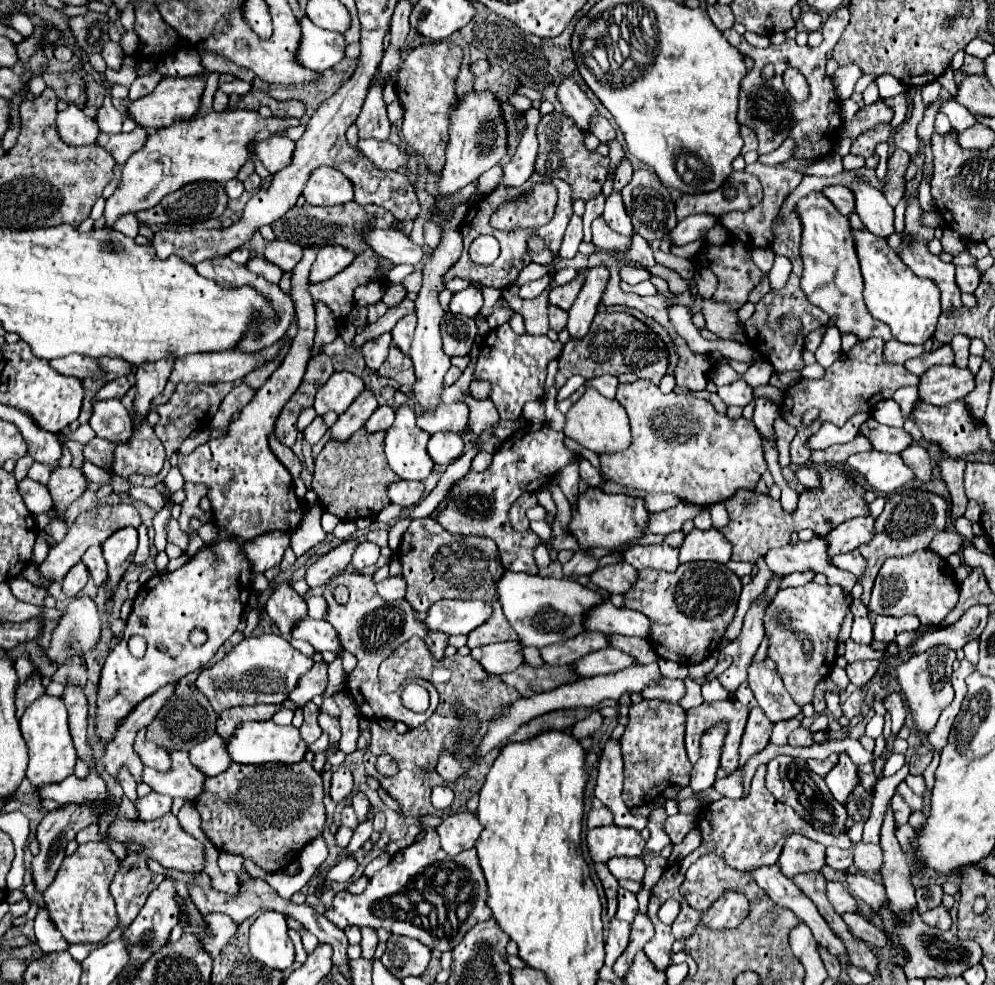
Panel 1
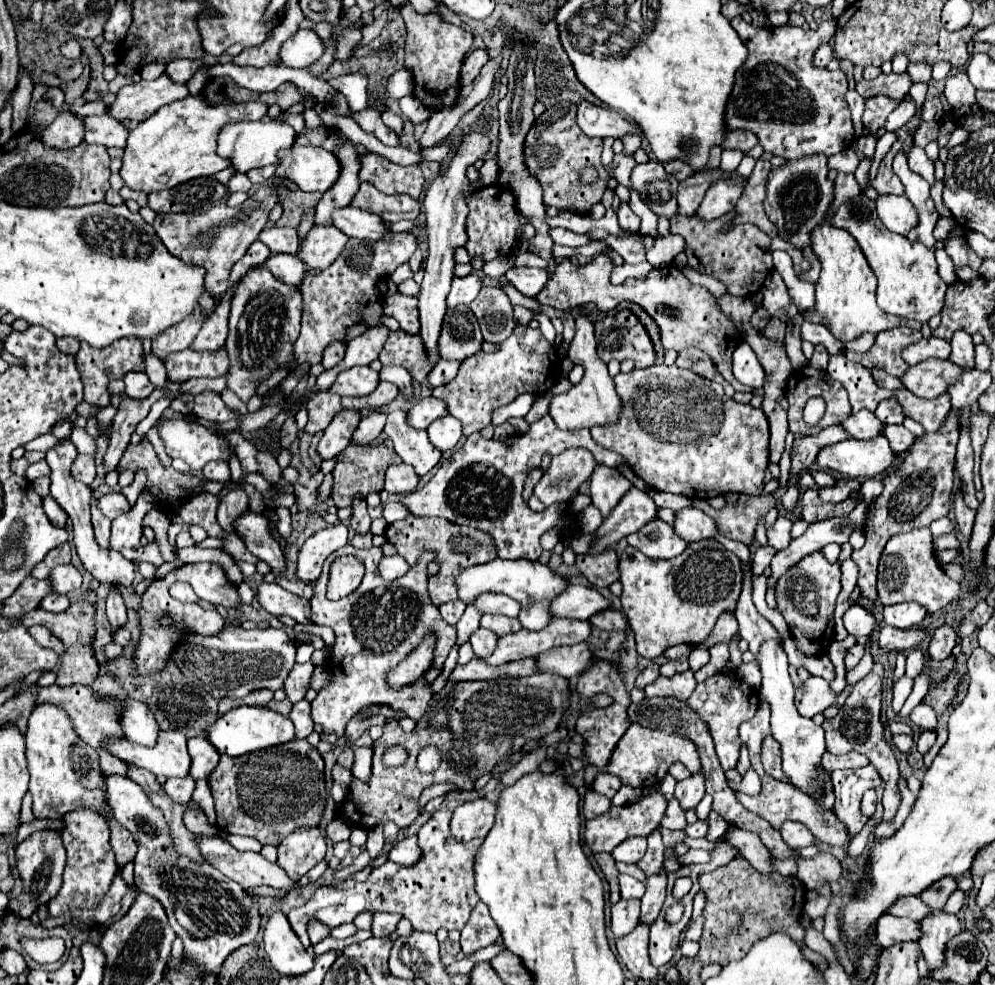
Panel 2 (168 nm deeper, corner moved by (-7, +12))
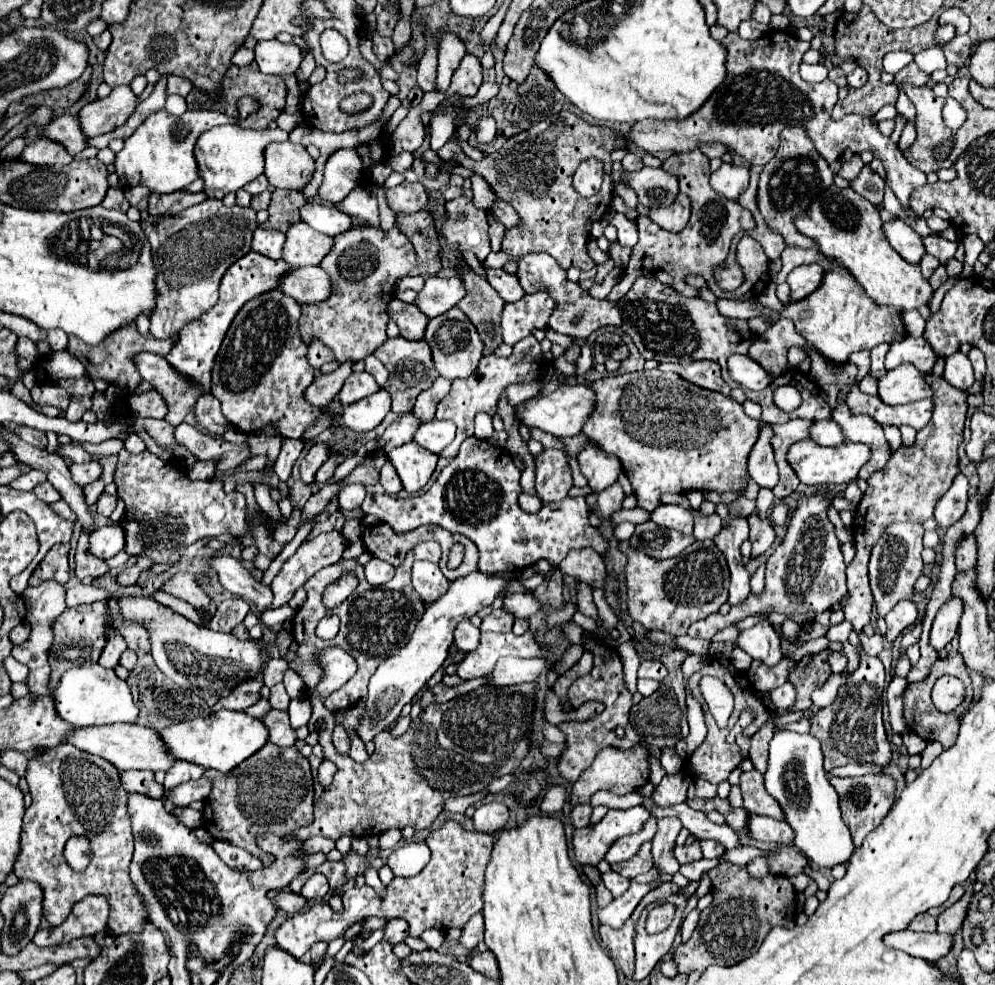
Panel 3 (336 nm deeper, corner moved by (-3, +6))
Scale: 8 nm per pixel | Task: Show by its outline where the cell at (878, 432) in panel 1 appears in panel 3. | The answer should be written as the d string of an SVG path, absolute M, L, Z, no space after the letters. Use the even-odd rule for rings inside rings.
M831 418L815 422L811 428L811 438L821 446L839 446L839 444L847 442L839 424L835 424L835 420L831 420Z

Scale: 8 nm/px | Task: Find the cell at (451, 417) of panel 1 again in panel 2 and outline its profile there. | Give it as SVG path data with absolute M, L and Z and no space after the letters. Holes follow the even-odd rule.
M429 396L429 398L419 400L413 408L407 410L407 424L411 424L417 430L425 430L435 418L441 418L445 414L447 414L445 402Z

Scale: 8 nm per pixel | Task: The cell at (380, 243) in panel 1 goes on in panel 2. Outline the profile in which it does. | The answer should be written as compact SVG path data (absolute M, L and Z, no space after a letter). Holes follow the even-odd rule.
M355 206L337 208L331 212L331 224L337 226L343 234L351 238L365 238L365 240L379 240L387 232L383 220L369 212Z

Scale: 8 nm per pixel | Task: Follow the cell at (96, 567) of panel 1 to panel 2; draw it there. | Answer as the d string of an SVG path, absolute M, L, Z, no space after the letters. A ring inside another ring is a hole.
M91 496L91 522L93 522L93 530L95 530L95 538L97 538L99 546L109 548L111 520L107 516L103 516L101 510L97 508L97 498L95 496Z

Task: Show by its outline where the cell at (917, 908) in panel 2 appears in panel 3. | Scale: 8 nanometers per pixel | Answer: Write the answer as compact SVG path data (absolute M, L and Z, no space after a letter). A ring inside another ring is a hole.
M927 912L915 916L915 918L909 922L909 930L913 930L913 932L919 932L919 930L921 930L921 932L935 932L935 926L937 926L935 918L929 916Z

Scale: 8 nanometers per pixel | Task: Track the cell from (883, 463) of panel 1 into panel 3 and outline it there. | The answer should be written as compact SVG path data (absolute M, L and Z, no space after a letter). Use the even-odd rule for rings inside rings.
M803 440L799 444L793 444L791 452L787 454L787 460L795 468L799 480L807 486L829 486L829 484L855 482L857 472L869 462L869 458L871 458L871 448L867 444L855 444L855 442L825 448L825 446L815 444L813 440Z

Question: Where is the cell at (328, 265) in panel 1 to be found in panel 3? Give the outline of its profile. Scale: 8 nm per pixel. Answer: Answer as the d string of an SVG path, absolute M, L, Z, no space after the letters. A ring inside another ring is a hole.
M297 222L287 232L287 242L283 248L283 260L291 268L319 266L321 260L331 252L333 238L313 230L305 222Z

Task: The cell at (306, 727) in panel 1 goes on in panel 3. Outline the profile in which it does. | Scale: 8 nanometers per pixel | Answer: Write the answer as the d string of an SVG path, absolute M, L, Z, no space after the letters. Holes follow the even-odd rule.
M271 710L263 718L263 722L269 728L269 742L273 742L275 746L287 748L297 742L297 734L295 734L295 728L291 728L291 724L289 724L287 710Z

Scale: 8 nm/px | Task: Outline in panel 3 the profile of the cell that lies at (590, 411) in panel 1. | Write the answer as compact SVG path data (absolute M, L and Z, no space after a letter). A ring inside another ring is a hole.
M583 382L577 386L563 386L557 388L555 392L539 398L531 398L525 404L515 406L517 418L527 424L529 428L541 428L543 432L549 432L553 436L577 436L583 428L583 424L591 418L595 412L595 390L591 382Z

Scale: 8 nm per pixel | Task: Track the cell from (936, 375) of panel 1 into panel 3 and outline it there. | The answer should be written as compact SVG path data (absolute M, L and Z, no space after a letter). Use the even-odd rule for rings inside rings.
M901 364L899 368L889 370L887 376L879 378L879 398L891 406L917 402L931 396L933 390L927 384L925 374L913 364Z

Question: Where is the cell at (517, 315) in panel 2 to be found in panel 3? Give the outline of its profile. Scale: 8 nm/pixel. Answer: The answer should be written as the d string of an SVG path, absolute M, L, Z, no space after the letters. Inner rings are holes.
M547 292L525 294L523 300L515 304L505 304L501 316L505 344L513 346L521 338L529 336L533 328L545 328L553 308L555 308L555 300L551 300Z

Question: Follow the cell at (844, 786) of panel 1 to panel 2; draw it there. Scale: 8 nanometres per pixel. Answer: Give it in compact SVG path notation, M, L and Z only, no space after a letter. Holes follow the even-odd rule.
M867 764L865 768L857 770L837 770L831 772L833 792L835 792L835 814L847 826L849 836L861 832L867 824L867 816L861 812L861 796L869 788L881 786L881 776L877 770Z

